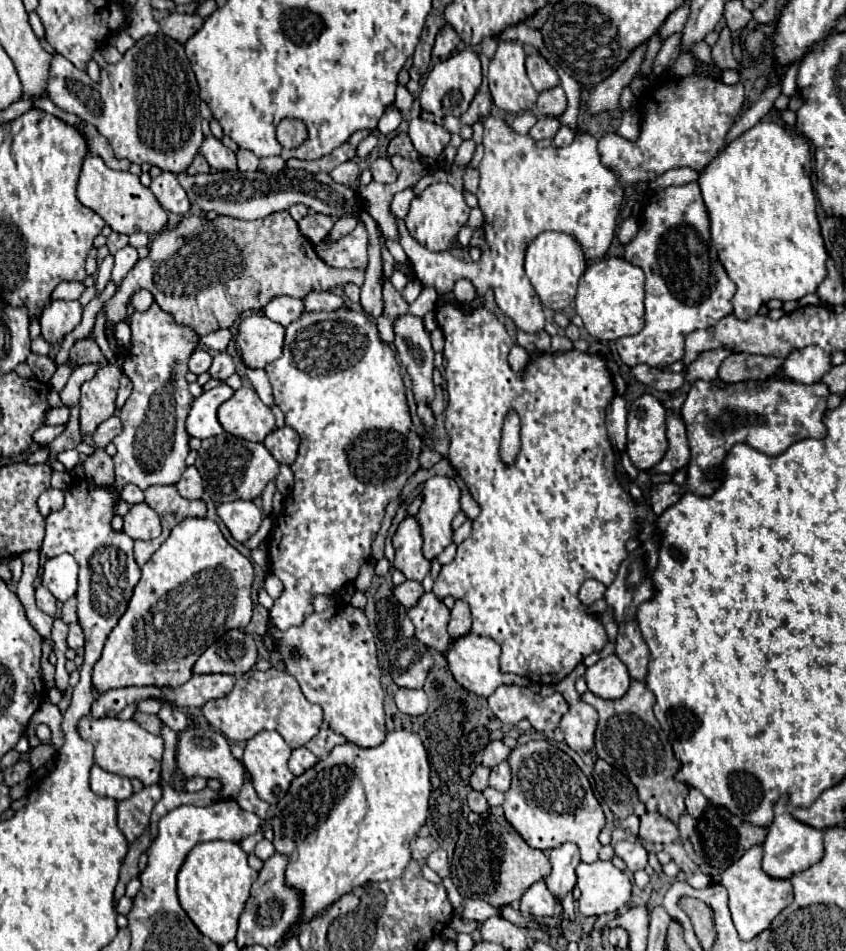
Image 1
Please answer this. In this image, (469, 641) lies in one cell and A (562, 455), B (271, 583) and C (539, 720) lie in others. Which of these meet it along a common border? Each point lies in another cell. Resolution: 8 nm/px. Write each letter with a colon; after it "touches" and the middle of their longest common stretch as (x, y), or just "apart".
A: touches (499, 656)
B: apart
C: touches (506, 685)

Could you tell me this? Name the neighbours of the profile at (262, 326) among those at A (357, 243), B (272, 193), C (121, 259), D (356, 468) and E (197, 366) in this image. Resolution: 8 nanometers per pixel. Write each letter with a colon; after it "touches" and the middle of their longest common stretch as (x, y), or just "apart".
A: apart
B: apart
C: apart
D: touches (281, 351)
E: apart

